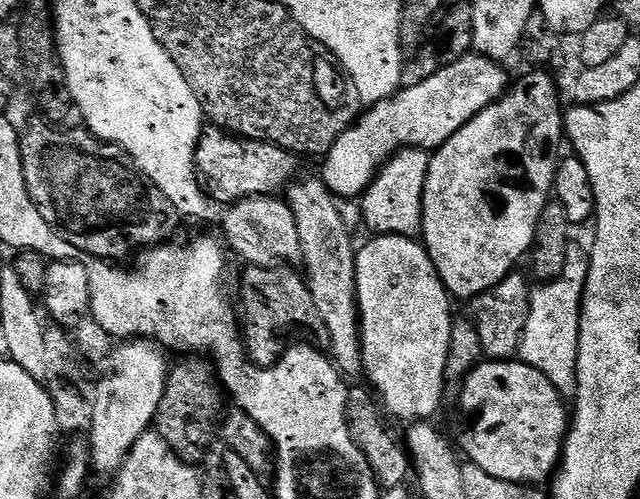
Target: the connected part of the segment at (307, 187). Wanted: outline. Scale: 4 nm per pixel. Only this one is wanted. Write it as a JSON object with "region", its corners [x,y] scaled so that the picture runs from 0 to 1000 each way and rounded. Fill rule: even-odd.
{"region":[[[467,357],[452,377],[450,405],[463,435],[463,451],[472,483],[470,521],[478,523],[484,585],[513,651],[514,701],[528,729],[528,741],[542,754],[567,741],[566,659],[559,637],[559,579],[556,575],[556,531],[561,513],[553,513],[553,479],[541,457],[541,439],[528,417],[530,401],[509,375],[502,357]]]}

